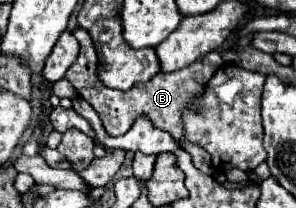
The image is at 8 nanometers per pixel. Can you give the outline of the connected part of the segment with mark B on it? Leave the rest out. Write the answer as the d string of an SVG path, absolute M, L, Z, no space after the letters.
M80 27L74 29L72 33L80 41L80 53L78 53L76 61L72 63L72 67L66 71L66 79L74 85L78 95L84 97L96 109L96 113L100 115L102 125L104 125L104 129L106 129L106 133L110 137L124 135L130 129L130 125L134 123L134 119L138 115L146 113L150 117L150 121L158 129L164 129L174 139L180 139L182 137L180 111L184 109L186 103L190 103L196 97L196 93L202 91L202 85L206 85L206 79L210 79L216 73L216 69L224 65L220 53L208 53L202 59L198 59L192 65L188 65L186 69L180 69L180 71L174 71L174 73L156 73L150 81L138 83L130 91L116 91L116 89L104 87L102 81L98 81L98 77L96 77L96 73L98 73L98 59L96 59L94 43L88 37L88 33L84 29L80 29Z

